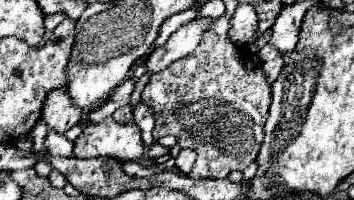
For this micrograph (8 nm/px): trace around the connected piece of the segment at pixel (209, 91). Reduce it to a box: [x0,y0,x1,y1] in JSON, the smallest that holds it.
[142,19,272,179]

